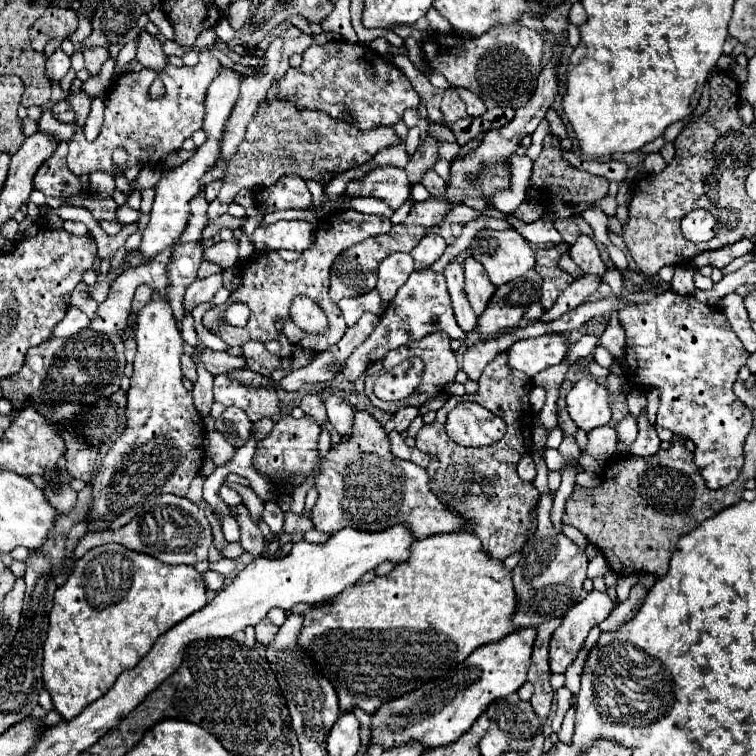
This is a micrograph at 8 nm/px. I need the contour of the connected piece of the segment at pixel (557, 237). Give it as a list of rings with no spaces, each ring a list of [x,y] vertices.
[[[511,215],[506,220],[529,242],[537,244],[564,242],[560,233],[554,228],[553,221],[546,218],[540,218],[531,224],[527,224]]]

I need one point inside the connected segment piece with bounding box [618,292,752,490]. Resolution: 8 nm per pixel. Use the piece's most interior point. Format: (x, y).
(694, 357)

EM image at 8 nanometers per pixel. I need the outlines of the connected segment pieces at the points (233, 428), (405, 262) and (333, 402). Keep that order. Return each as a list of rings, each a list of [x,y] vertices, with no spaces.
[[[226,408],[222,414],[222,420],[216,422],[216,430],[234,446],[234,448],[242,448],[248,438],[252,436],[252,422],[248,420],[246,412],[242,412],[240,408]]]
[[[390,254],[388,258],[382,260],[380,268],[378,268],[378,284],[376,290],[380,292],[382,302],[390,302],[398,288],[408,280],[410,272],[414,272],[414,264],[412,264],[412,256],[410,254]]]
[[[330,396],[326,400],[326,412],[330,424],[338,430],[338,434],[350,438],[354,426],[354,410],[340,396]]]

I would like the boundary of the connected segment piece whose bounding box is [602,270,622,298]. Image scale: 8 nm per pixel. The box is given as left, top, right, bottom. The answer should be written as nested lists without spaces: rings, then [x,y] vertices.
[[[608,270],[604,276],[602,276],[602,280],[606,282],[606,284],[610,284],[610,288],[616,292],[616,296],[620,298],[620,290],[622,290],[622,286],[620,286],[620,274],[618,274],[618,270]]]

